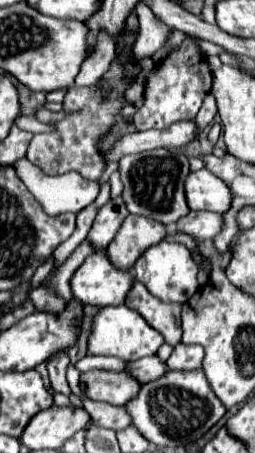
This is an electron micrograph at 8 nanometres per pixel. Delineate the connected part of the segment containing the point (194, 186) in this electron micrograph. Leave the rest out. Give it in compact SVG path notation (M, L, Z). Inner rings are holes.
M205 168L187 176L185 198L191 210L209 210L223 214L231 206L231 190L221 178L217 178Z

